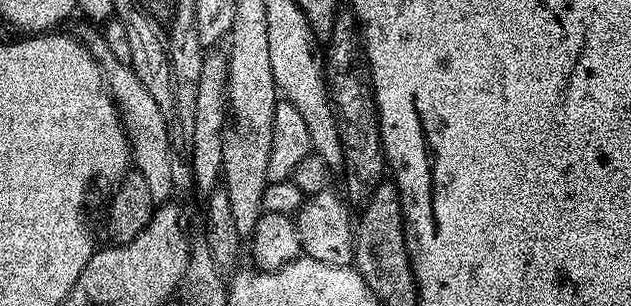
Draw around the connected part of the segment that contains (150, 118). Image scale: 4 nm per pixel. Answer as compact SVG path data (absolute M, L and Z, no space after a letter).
M83 24L77 31L77 37L84 46L90 50L93 60L99 65L103 72L107 93L115 101L115 107L119 110L119 117L123 120L123 131L127 134L127 142L131 145L131 160L134 169L145 176L145 185L149 188L149 196L157 204L168 201L171 189L175 186L175 178L171 175L171 141L165 128L165 120L161 117L161 108L157 108L157 100L149 96L149 88L141 84L141 76L130 64L117 60L113 52L109 49L109 44L105 44L102 29L91 24Z

